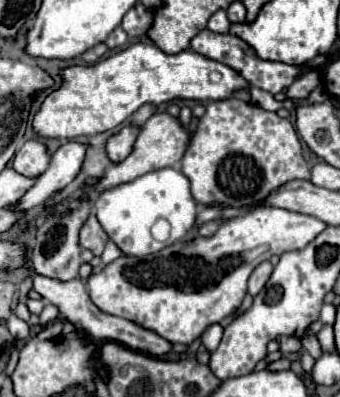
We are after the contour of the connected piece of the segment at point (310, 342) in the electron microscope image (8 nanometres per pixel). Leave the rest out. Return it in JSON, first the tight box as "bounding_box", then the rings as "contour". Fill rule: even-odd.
{"bounding_box":[301,335,322,359],"contour":[[[306,335],[304,338],[301,339],[301,342],[305,350],[307,350],[314,359],[317,359],[321,356],[322,349],[315,335]]]}

